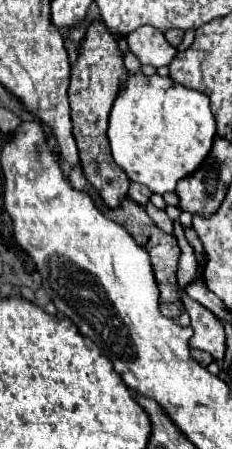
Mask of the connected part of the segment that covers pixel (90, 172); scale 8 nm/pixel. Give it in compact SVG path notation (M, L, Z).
M92 23L86 39L80 45L78 63L72 67L68 99L70 99L74 137L78 143L78 153L80 153L80 163L82 163L84 175L98 189L100 197L104 199L104 203L108 207L118 207L128 197L128 189L130 189L128 175L112 161L110 145L108 145L108 137L106 137L108 115L110 115L112 103L118 95L120 83L126 79L124 75L126 75L124 61L118 51L114 35L110 35L110 31L102 23Z

